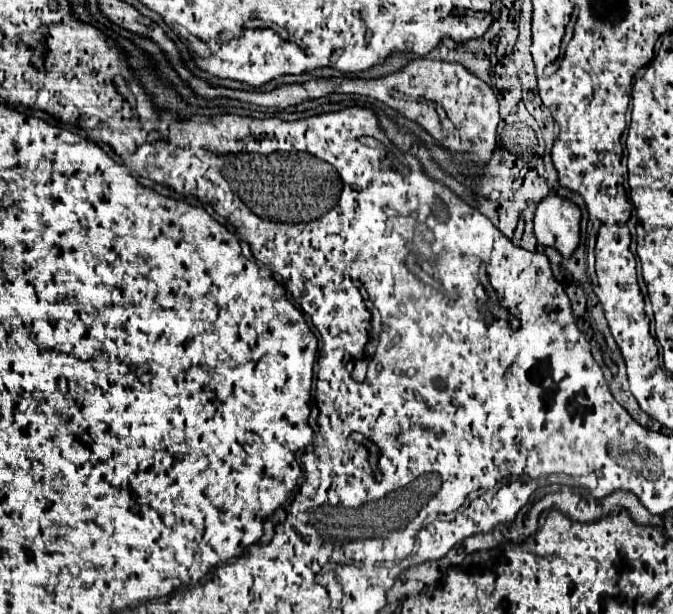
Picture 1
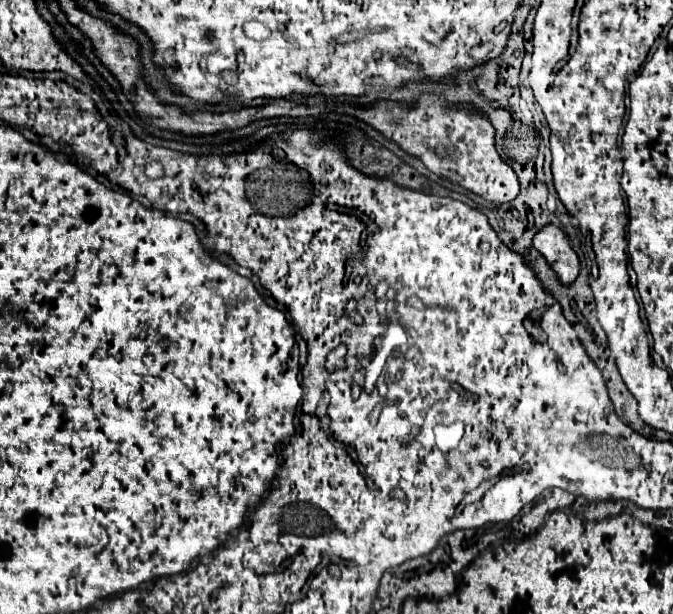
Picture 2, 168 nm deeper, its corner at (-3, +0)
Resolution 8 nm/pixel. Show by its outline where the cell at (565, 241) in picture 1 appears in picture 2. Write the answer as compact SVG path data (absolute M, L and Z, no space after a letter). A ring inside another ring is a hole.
M552 224L542 228L534 236L534 248L546 258L548 266L556 270L564 286L570 286L576 280L580 272L580 262L562 228L556 228Z

